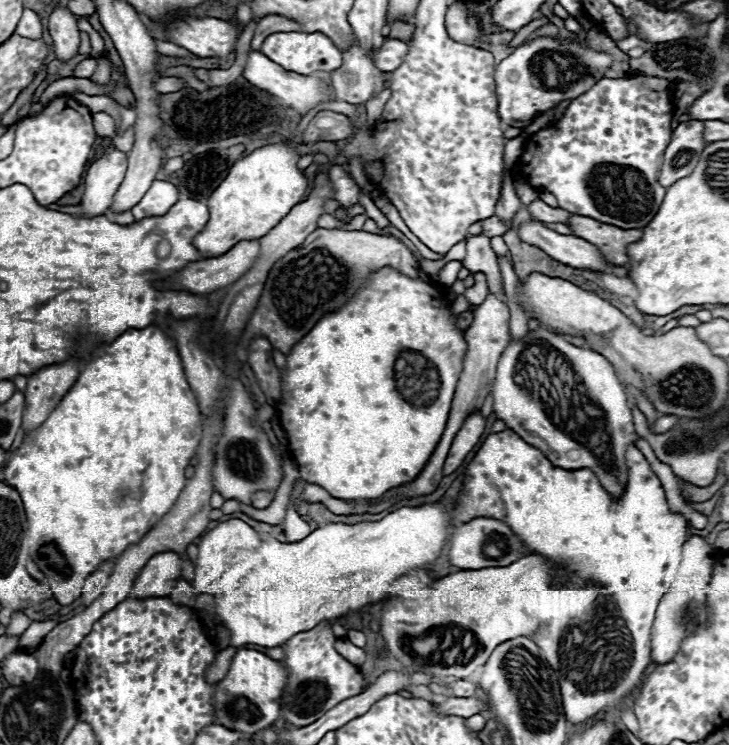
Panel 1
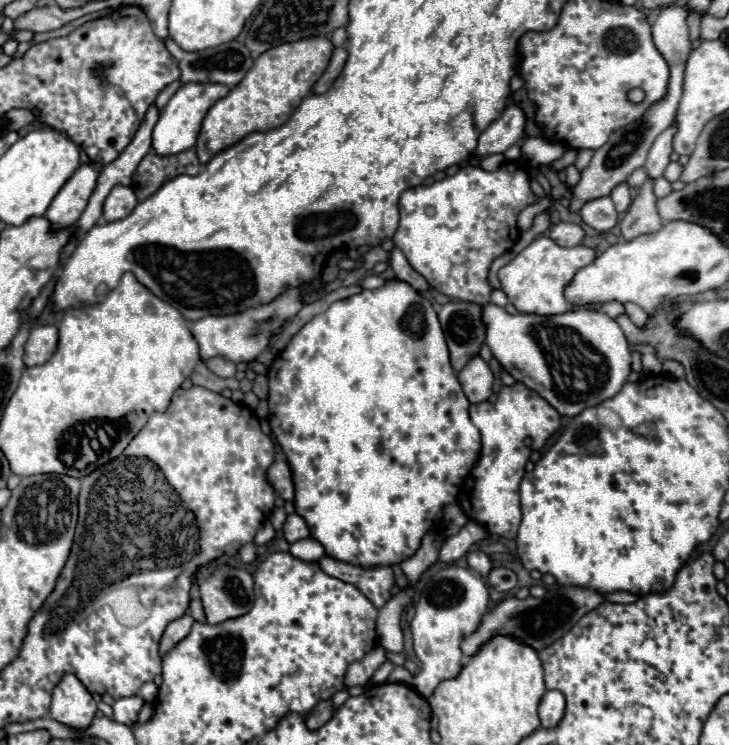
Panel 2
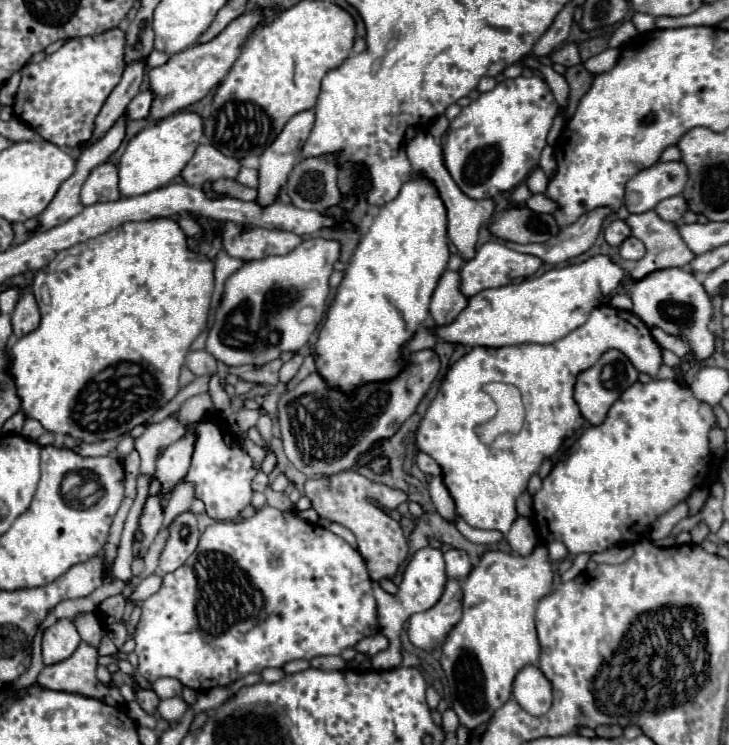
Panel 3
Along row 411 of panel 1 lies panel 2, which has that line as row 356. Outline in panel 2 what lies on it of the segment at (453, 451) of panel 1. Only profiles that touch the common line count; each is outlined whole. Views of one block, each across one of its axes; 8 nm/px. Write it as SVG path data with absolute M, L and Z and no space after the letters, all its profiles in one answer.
M480 356L470 360L470 364L466 364L466 368L462 372L458 372L458 378L464 388L464 394L468 396L468 400L472 404L480 404L490 398L494 376L492 376L488 364Z

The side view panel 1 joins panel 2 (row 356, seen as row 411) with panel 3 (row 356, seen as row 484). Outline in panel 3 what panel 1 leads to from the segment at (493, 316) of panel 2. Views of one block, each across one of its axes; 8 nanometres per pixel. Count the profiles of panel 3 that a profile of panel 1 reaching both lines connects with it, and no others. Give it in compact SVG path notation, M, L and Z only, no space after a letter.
M608 350L592 368L580 372L578 382L576 382L576 392L574 398L580 406L582 416L592 424L598 426L604 422L608 408L620 398L620 394L632 386L638 380L638 370L632 366L632 362L618 350Z

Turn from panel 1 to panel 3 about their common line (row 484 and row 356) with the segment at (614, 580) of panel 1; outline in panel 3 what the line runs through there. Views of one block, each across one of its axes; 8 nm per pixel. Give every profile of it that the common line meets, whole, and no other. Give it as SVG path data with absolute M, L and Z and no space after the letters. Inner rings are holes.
M596 306L582 326L552 344L526 342L498 350L478 346L448 368L436 398L418 426L416 448L430 454L440 464L444 484L462 520L482 530L500 530L504 534L510 530L510 524L516 520L516 498L526 492L530 476L540 470L544 458L554 456L562 442L584 424L574 400L576 376L594 366L600 356L612 348L628 356L638 372L652 378L662 366L662 348L636 314L610 306ZM500 362L502 380L514 384L522 394L526 428L516 436L504 434L488 446L480 440L478 426L492 420L498 408L490 404L490 396L482 392L480 384L500 380Z

